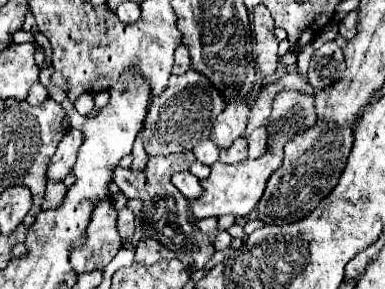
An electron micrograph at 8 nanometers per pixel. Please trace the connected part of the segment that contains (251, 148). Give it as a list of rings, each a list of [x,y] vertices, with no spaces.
[[[266,127],[256,129],[256,131],[248,137],[248,155],[250,155],[252,159],[258,159],[258,157],[262,157],[262,155],[268,151],[266,139],[268,139]]]

